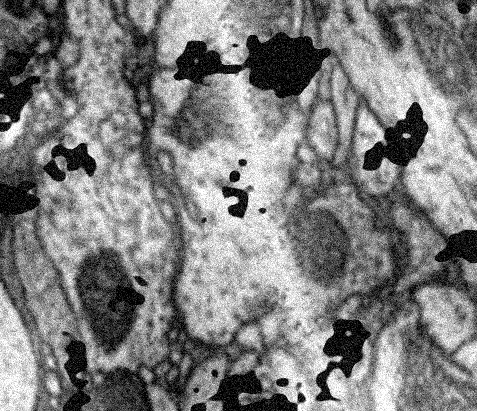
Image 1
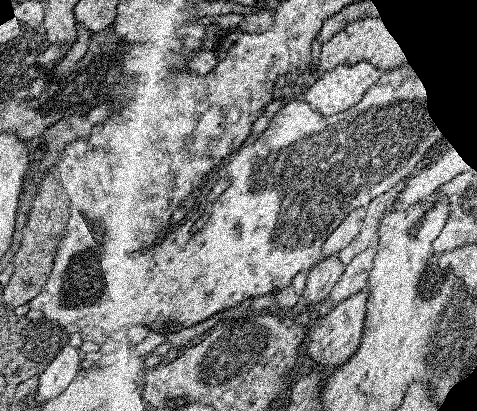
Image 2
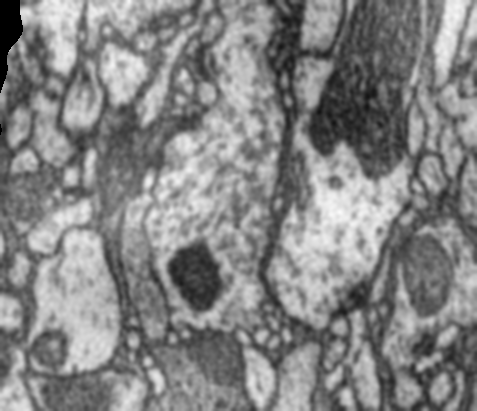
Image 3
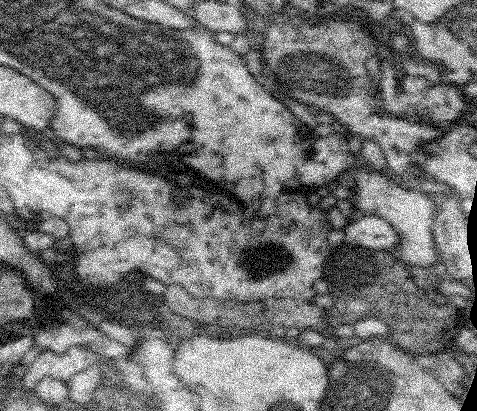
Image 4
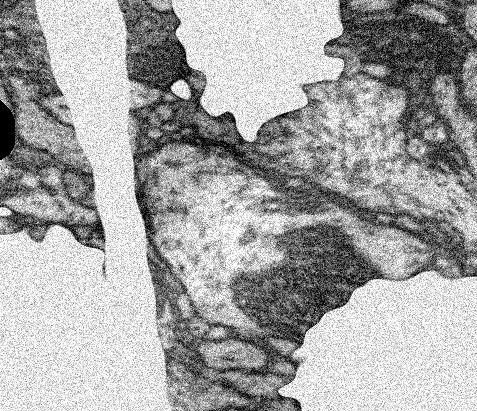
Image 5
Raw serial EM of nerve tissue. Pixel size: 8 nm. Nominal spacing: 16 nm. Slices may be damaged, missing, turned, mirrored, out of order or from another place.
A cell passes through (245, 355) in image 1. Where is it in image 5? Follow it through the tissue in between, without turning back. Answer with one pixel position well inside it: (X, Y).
(76, 189)

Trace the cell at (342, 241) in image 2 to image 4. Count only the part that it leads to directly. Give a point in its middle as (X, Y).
(157, 11)

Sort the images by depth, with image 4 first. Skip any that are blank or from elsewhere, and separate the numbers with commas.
4, 5, 3, 2, 1

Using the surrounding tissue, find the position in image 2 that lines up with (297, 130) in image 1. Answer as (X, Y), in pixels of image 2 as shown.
(309, 260)

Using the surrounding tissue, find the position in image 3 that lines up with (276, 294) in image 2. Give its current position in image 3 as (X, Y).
(409, 207)

